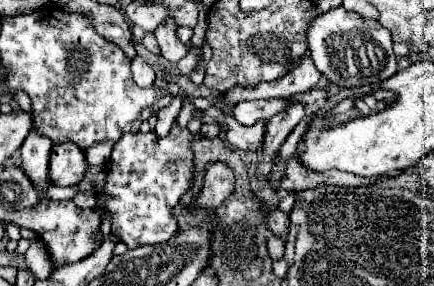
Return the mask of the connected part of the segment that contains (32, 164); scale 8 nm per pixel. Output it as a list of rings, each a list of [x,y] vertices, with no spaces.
[[[31,128],[31,132],[27,134],[23,146],[21,146],[21,168],[27,172],[27,176],[31,178],[31,182],[35,184],[35,188],[39,192],[43,192],[45,188],[49,188],[51,184],[47,184],[47,160],[51,154],[51,146],[53,142],[43,136],[37,128]]]

